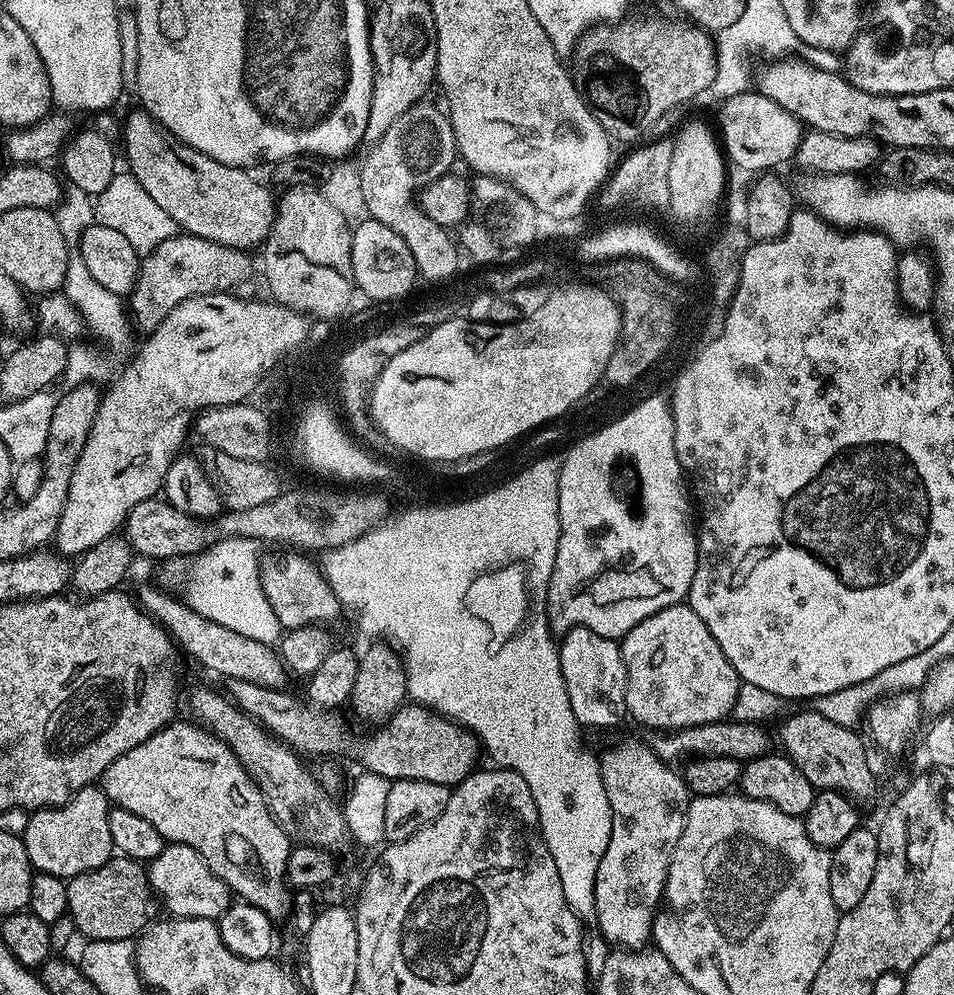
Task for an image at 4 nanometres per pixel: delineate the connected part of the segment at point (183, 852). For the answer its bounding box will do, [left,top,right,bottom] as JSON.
[147,844,230,921]

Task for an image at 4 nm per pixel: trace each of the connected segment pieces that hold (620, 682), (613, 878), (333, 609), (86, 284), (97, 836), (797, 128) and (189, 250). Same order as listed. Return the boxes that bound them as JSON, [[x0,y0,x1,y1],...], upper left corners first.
[[558,627,628,729],[594,740,690,950],[260,554,342,629],[54,187,130,346],[22,786,114,878],[719,90,802,174],[130,234,252,334]]

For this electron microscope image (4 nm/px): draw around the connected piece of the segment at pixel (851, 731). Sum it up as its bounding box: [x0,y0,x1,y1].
[779,710,876,802]

